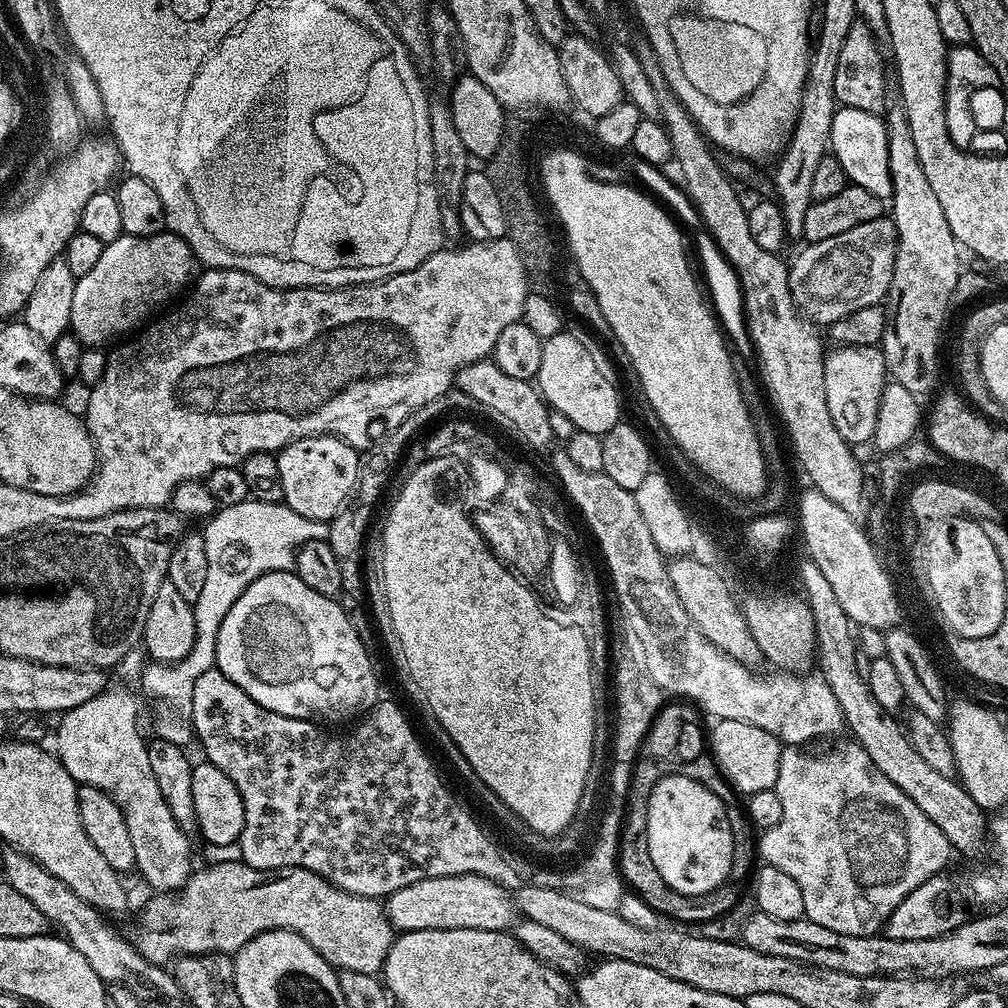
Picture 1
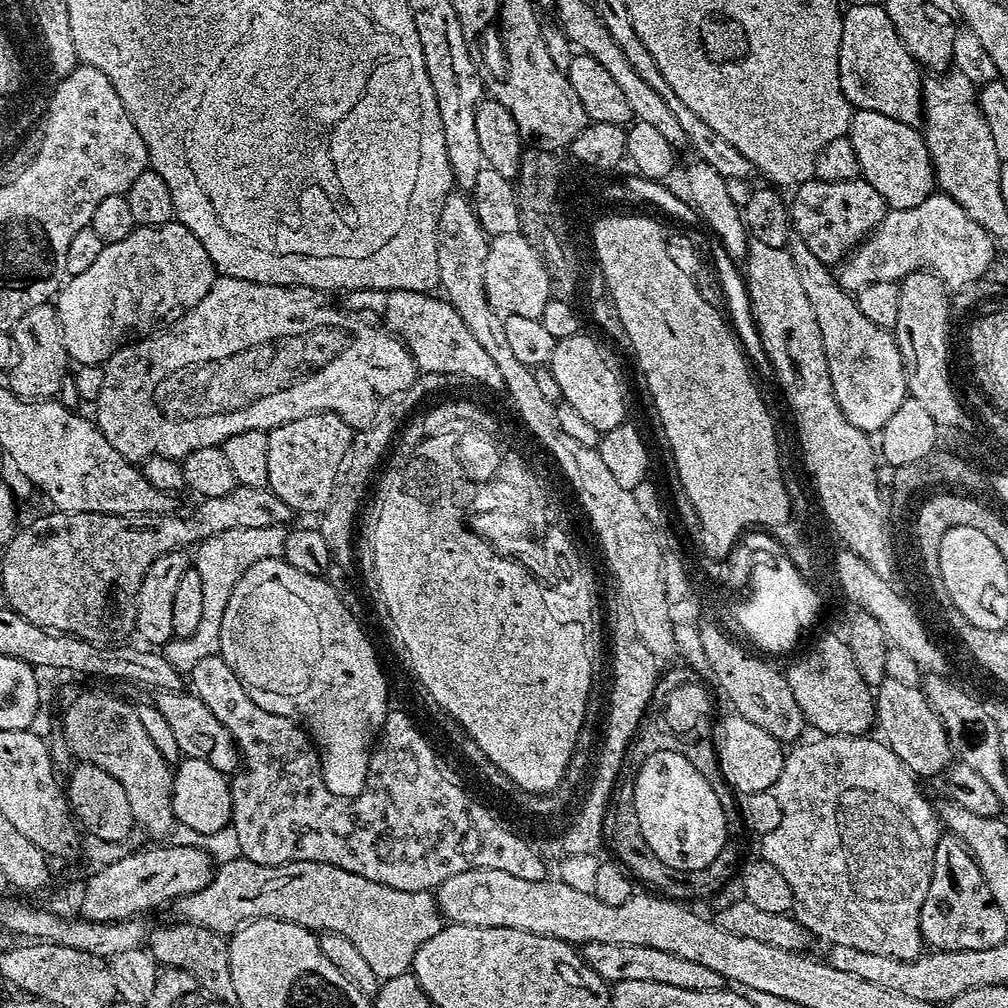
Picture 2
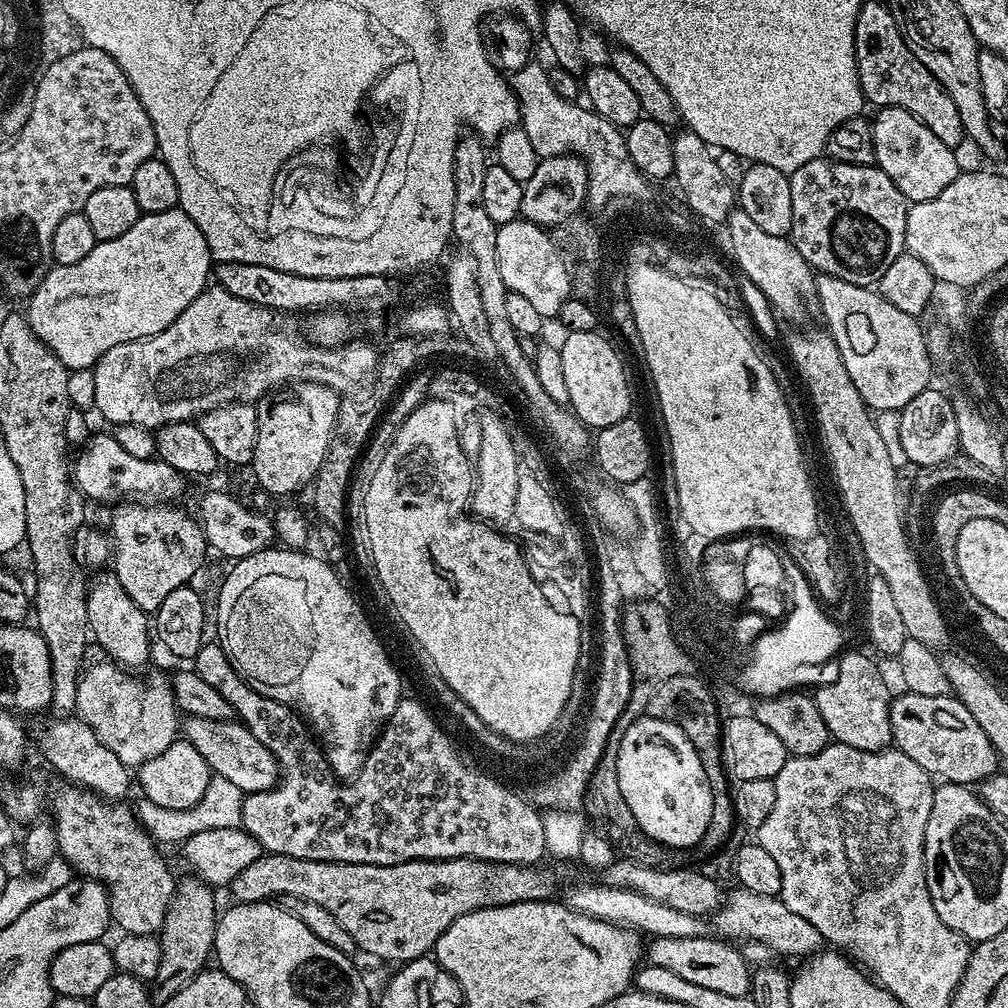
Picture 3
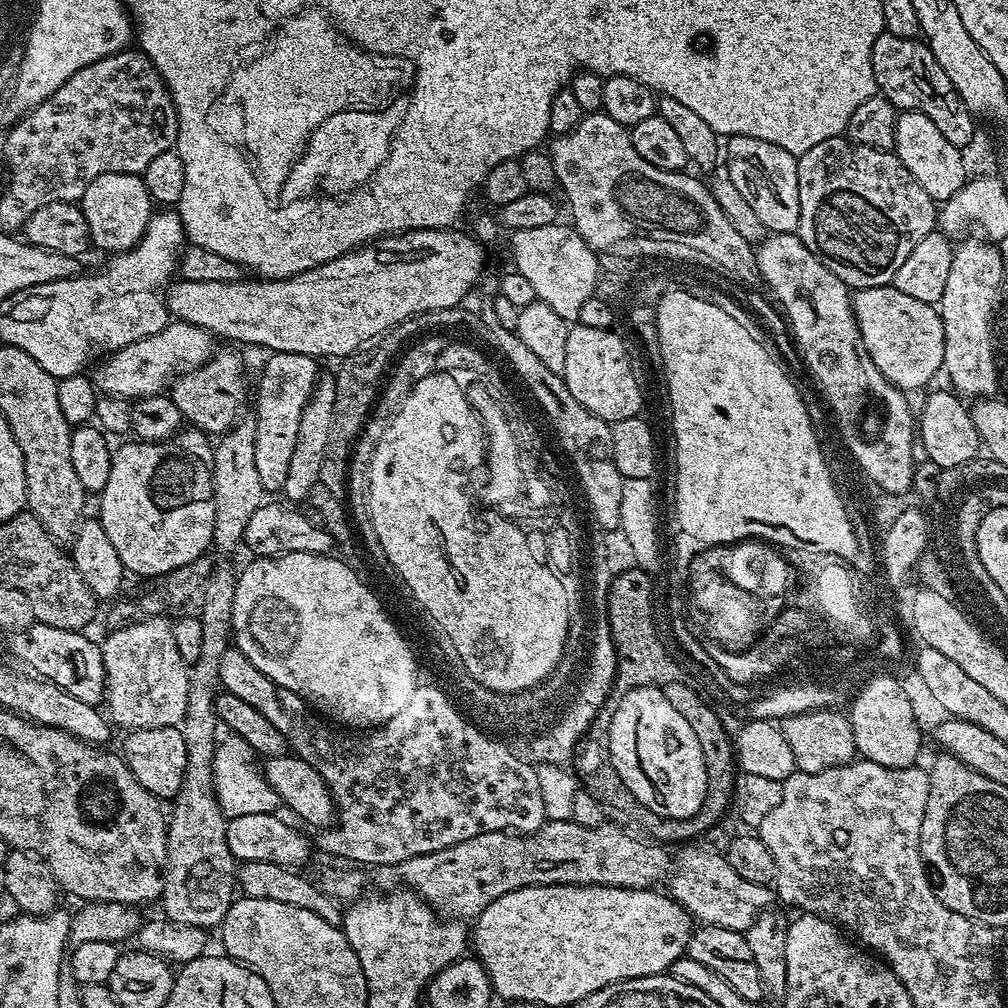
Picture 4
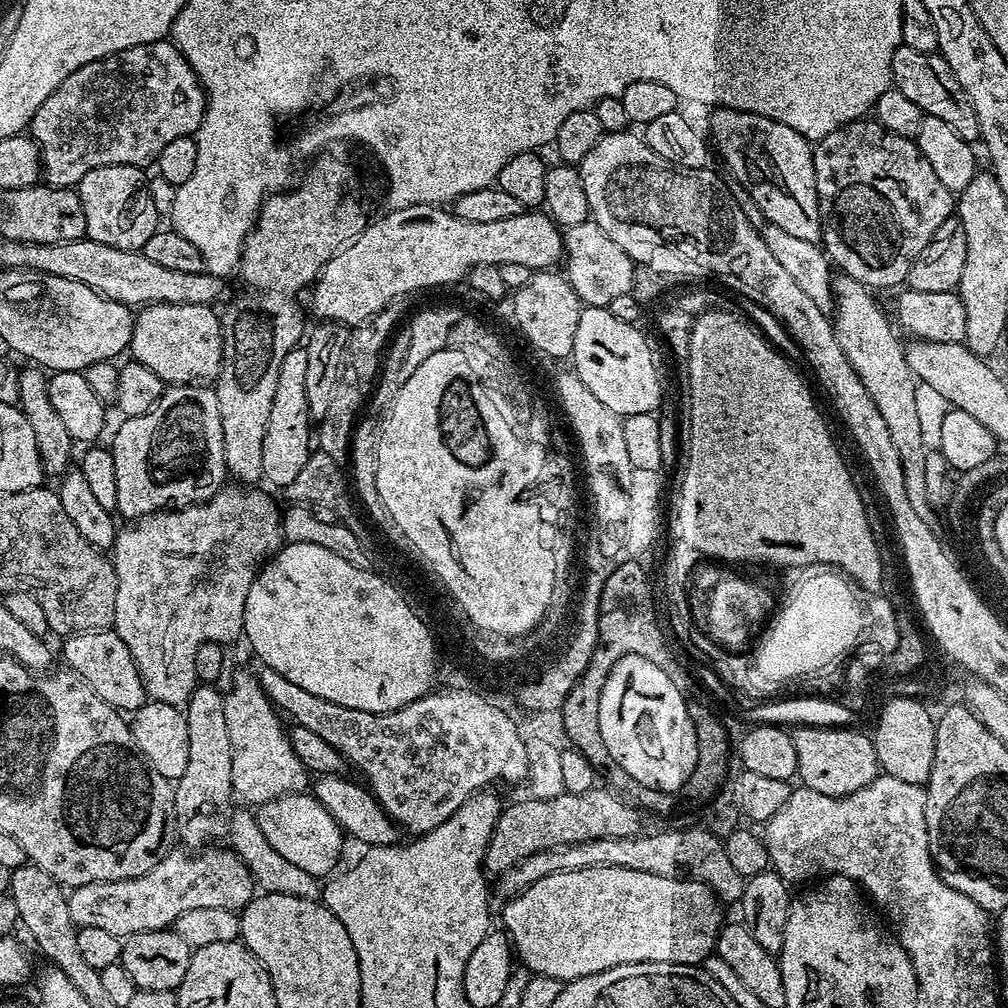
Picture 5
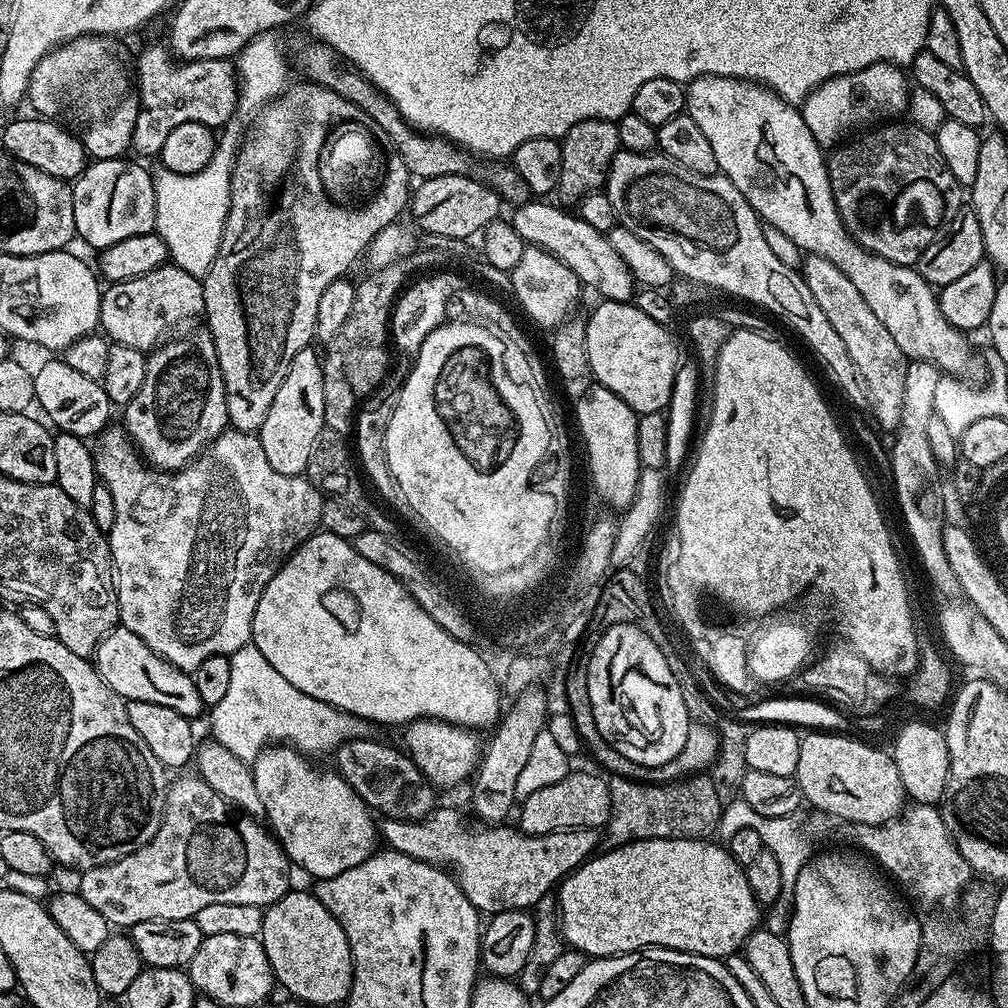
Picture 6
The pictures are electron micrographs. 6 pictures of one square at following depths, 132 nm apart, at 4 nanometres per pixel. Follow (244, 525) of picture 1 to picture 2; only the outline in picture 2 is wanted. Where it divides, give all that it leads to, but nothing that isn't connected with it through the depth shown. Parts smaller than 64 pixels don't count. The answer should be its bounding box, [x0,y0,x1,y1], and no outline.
[163,524,285,670]

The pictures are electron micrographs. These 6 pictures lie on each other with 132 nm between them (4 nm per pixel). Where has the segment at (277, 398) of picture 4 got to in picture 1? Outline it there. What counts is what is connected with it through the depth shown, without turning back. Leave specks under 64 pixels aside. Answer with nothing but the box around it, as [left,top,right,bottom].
[275,436,360,520]

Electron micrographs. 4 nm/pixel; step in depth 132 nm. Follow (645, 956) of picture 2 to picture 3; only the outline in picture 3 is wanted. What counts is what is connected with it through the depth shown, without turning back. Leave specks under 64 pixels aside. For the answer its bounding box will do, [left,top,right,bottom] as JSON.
[646,934,753,998]

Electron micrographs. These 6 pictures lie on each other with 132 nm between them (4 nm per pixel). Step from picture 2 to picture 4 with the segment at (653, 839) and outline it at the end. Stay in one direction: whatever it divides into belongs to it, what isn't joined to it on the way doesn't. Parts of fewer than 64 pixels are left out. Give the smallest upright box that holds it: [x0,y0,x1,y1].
[608,686,706,822]

